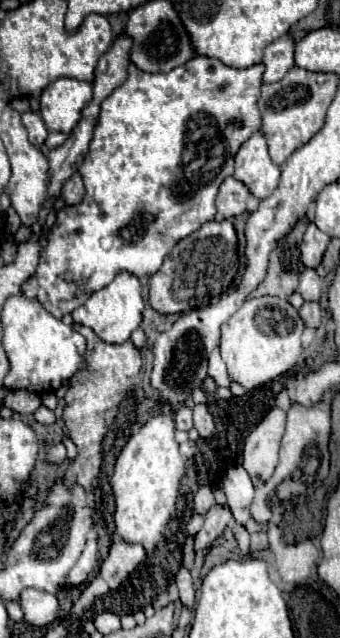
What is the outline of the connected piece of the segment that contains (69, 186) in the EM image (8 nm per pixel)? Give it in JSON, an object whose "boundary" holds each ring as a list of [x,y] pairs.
{"boundary":[[[74,172],[62,186],[62,196],[66,200],[68,206],[74,206],[74,204],[80,204],[82,198],[86,194],[86,188],[84,188],[84,182],[82,182],[82,176],[78,172]]]}

